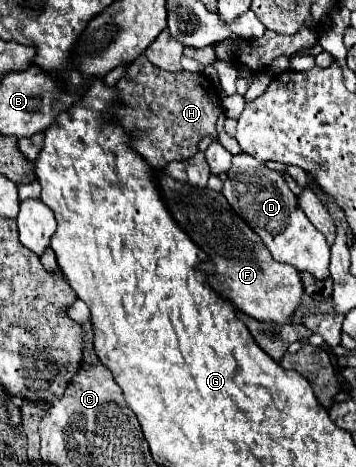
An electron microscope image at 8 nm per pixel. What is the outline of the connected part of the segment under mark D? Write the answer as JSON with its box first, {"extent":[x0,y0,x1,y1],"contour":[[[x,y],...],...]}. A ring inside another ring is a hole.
{"extent":[221,153,329,281],"contour":[[[239,153],[231,161],[231,169],[227,171],[221,193],[225,195],[233,211],[241,219],[245,219],[245,223],[261,237],[275,261],[289,263],[299,273],[307,271],[321,281],[329,277],[329,245],[323,233],[319,233],[311,225],[303,209],[299,207],[297,197],[291,193],[279,171],[271,171],[265,163],[247,153]]]}

